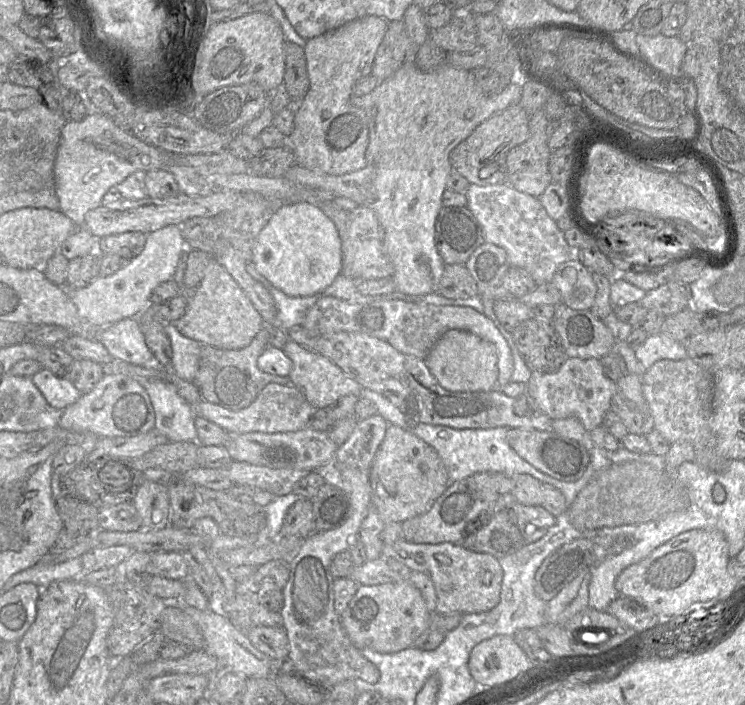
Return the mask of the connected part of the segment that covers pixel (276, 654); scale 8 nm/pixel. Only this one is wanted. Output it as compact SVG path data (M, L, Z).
M257 626L247 632L253 646L271 659L288 656L290 643L283 628Z

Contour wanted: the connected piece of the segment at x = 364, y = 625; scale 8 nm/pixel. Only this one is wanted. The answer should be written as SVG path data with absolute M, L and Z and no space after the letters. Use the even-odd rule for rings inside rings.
M405 579L379 585L359 585L340 620L346 635L357 649L394 653L414 644L429 628L431 615L420 590Z

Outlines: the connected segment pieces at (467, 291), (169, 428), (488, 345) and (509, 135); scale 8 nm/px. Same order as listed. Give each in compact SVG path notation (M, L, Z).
M445 264L435 293L448 299L468 299L478 296L478 286L465 265Z
M150 381L143 385L155 413L155 429L165 435L169 442L197 442L195 412L174 388L163 381Z
M447 331L433 346L425 362L431 374L448 391L478 392L497 389L497 348L493 343L470 332Z
M519 104L511 105L482 122L468 138L459 143L449 154L450 165L470 184L488 186L508 182L507 153L527 141L529 136L529 115Z

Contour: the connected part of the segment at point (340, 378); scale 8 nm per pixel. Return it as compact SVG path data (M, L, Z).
M292 340L283 347L282 351L292 361L292 369L288 376L290 384L298 388L311 406L324 409L343 396L361 398L362 386L347 376L338 366L326 357L295 343Z

